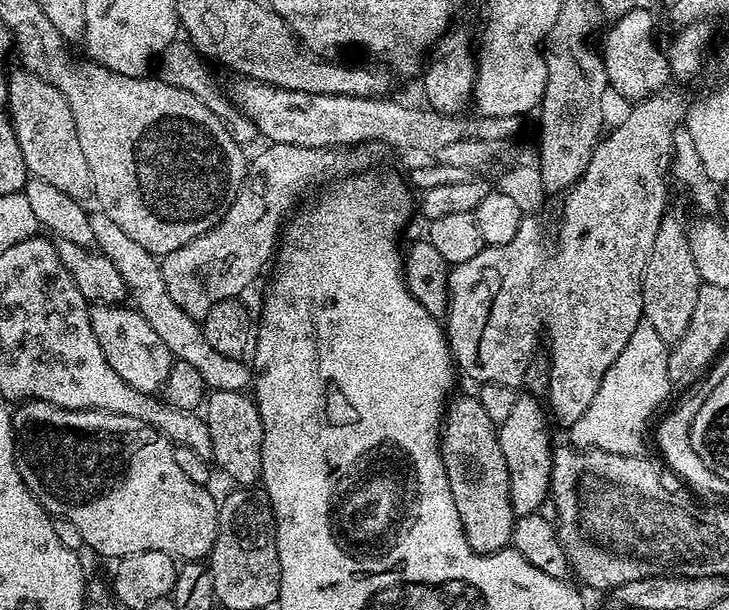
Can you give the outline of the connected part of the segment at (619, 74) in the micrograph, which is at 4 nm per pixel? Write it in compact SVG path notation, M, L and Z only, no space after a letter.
M637 6L626 14L622 14L618 19L611 21L610 27L612 29L609 30L608 37L604 40L602 55L608 75L608 83L611 91L617 92L622 99L628 100L627 102L639 102L647 99L648 96L655 96L665 91L669 87L668 80L673 79L672 69L668 67L667 55L662 51L662 48L656 45L656 40L652 37L652 27L655 24L655 18L643 6Z

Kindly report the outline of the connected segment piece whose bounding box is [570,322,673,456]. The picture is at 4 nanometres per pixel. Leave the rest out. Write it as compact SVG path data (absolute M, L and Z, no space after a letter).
M641 322L630 334L626 350L614 358L614 366L606 370L594 402L586 406L586 414L570 425L571 443L577 448L597 448L610 454L638 456L645 451L644 431L656 407L673 391L668 373L669 345L647 322Z

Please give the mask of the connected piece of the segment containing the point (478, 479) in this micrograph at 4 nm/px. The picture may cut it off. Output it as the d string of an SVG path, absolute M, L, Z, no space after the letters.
M475 395L460 396L447 405L440 433L440 457L450 482L452 506L460 519L464 543L474 552L500 554L512 543L518 515L511 504L511 484L499 446L498 425L490 422Z

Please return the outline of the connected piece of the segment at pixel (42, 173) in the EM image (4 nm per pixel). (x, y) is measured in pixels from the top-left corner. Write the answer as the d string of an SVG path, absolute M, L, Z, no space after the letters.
M17 70L8 75L8 103L6 110L15 130L31 177L42 179L79 200L93 195L93 175L90 174L86 154L79 145L77 126L70 113L69 103L61 92L43 82L32 72Z

